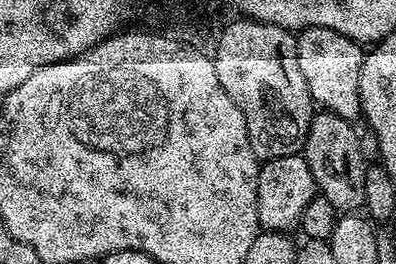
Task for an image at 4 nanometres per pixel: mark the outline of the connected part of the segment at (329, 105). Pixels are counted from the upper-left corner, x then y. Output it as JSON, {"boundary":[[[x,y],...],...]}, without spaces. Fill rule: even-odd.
{"boundary":[[[319,26],[306,27],[297,35],[297,40],[300,72],[304,72],[304,80],[308,80],[310,97],[323,111],[341,118],[357,119],[362,113],[360,72],[363,47],[348,36],[340,36],[340,32],[332,32],[332,28]]]}

